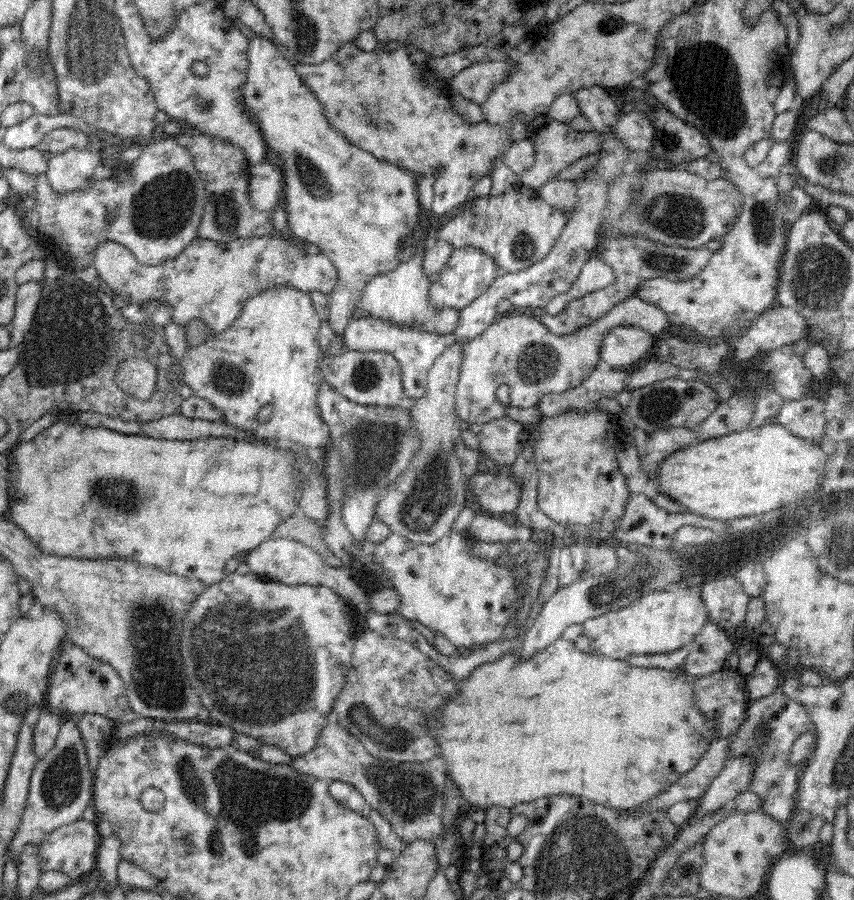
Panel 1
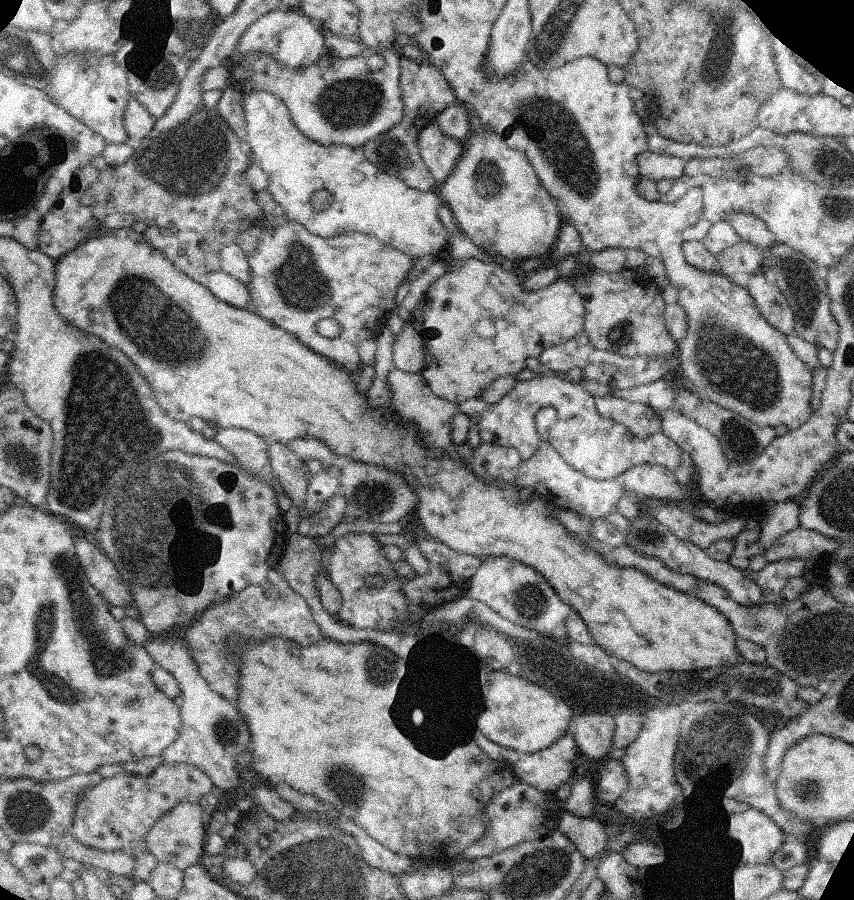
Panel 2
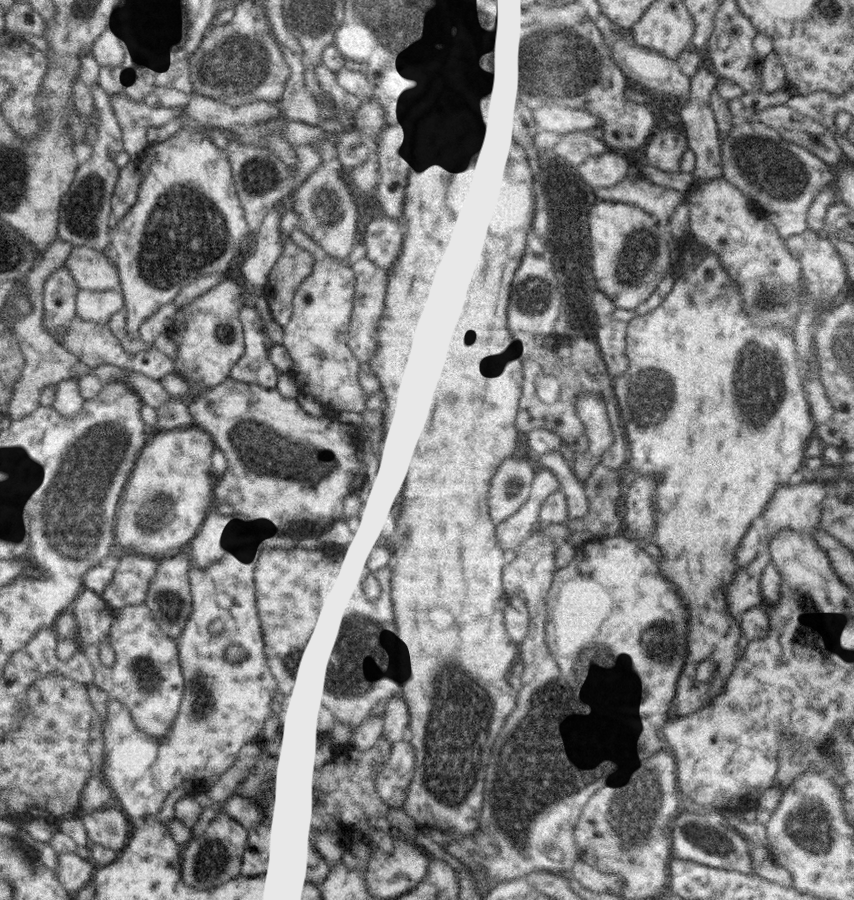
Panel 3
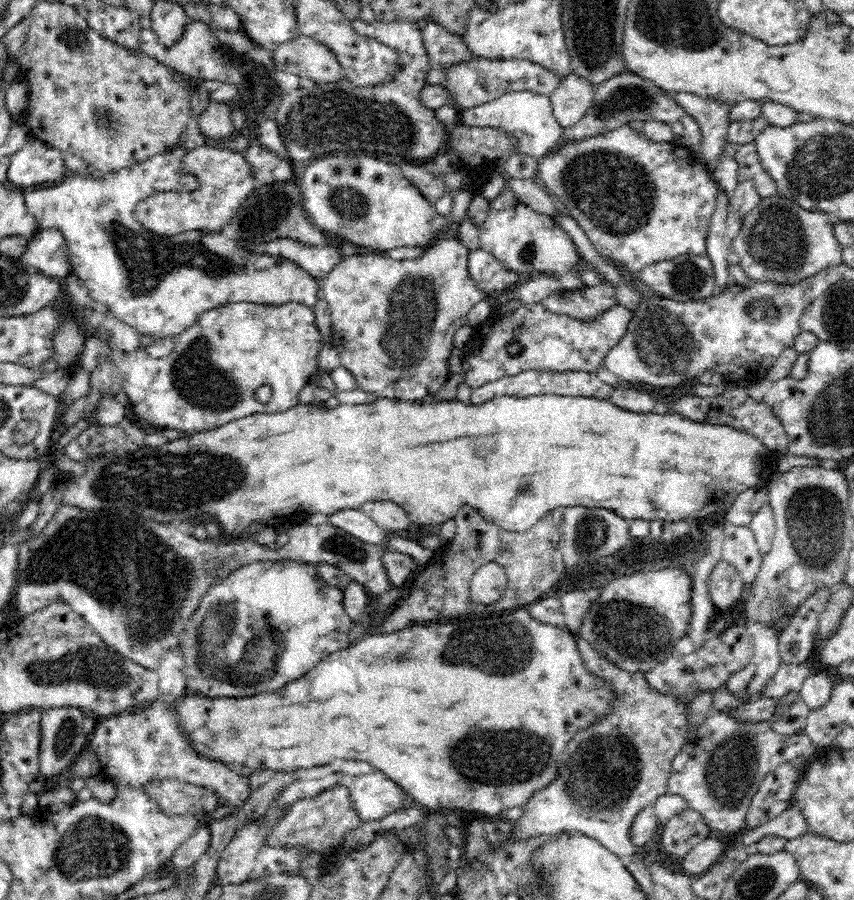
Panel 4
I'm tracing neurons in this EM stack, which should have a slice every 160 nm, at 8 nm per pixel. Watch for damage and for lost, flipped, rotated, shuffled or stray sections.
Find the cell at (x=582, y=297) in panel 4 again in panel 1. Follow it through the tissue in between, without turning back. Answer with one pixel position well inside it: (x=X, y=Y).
(x=634, y=260)

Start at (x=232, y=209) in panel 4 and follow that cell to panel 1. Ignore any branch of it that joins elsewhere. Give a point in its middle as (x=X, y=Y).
(x=159, y=201)

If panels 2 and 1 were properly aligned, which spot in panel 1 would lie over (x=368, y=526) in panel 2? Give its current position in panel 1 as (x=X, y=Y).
(x=420, y=546)

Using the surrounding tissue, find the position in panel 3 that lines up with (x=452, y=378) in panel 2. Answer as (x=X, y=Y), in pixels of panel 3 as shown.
(x=341, y=459)

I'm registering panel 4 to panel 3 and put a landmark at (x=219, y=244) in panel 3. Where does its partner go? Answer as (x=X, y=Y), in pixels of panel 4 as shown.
(x=613, y=239)

